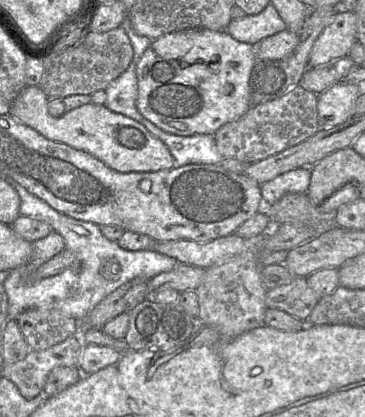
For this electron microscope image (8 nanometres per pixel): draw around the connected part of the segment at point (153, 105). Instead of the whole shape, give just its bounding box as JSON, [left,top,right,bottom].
[136,29,256,136]

